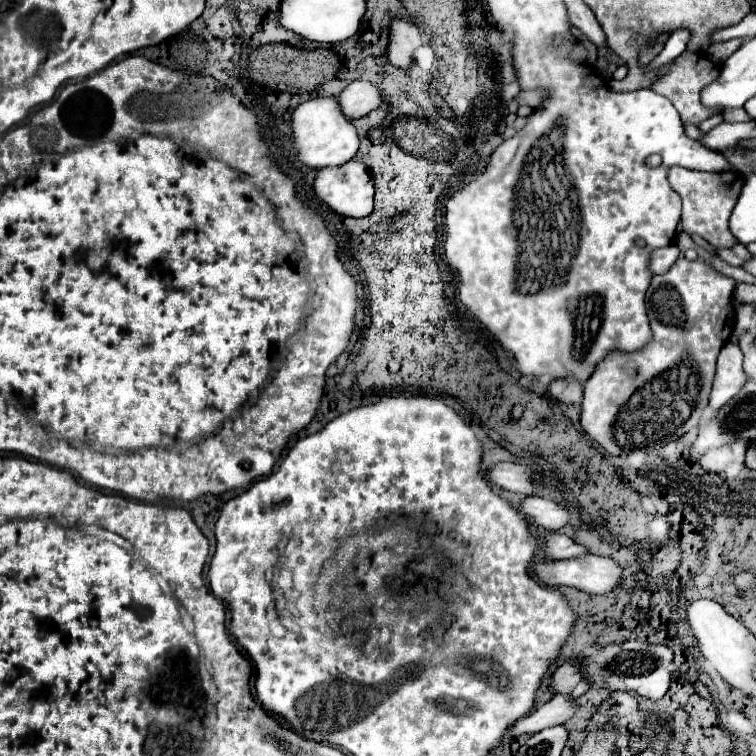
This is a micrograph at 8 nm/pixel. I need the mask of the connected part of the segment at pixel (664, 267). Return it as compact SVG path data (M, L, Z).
M670 244L670 246L664 246L664 248L656 248L654 252L650 252L650 272L652 274L664 274L670 270L670 266L678 260L680 256L680 250L676 244Z

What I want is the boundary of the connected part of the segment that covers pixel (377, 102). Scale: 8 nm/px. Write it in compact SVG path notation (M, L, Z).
M358 80L358 82L352 82L350 86L346 86L340 94L340 106L342 106L342 112L346 116L352 116L352 118L362 118L366 116L368 112L380 108L386 100L384 92L372 84L372 82L366 82L366 80Z

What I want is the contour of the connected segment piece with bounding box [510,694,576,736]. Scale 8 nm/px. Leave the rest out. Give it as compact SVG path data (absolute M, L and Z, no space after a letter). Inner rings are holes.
M556 694L550 702L540 704L534 712L530 712L528 716L524 716L520 722L516 722L512 726L512 736L520 736L520 734L536 734L544 728L556 726L556 724L564 724L566 720L570 720L576 712L576 700L574 698L566 698L564 694Z

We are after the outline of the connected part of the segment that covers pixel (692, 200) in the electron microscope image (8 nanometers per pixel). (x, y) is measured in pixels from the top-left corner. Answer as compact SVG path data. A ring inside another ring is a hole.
M680 166L670 168L668 174L670 186L682 198L682 230L688 234L696 234L708 240L716 248L732 248L738 244L736 236L728 228L730 214L738 202L740 190L744 186L744 174L728 170L728 172L696 172Z

